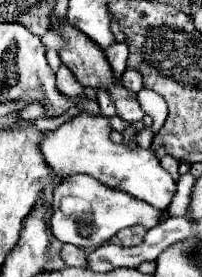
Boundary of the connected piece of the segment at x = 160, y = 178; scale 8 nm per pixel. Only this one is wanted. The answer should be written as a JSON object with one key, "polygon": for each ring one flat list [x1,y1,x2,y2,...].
{"polygon":[[78,114,76,118,64,122,60,128,48,132,40,144,40,150,44,152,48,166,52,166,60,178,72,174,88,174,114,190,140,198,158,210,166,210,172,196,176,194,176,182,172,176,160,166,156,154,150,148,114,144,110,140,110,132,112,128,106,116]]}

